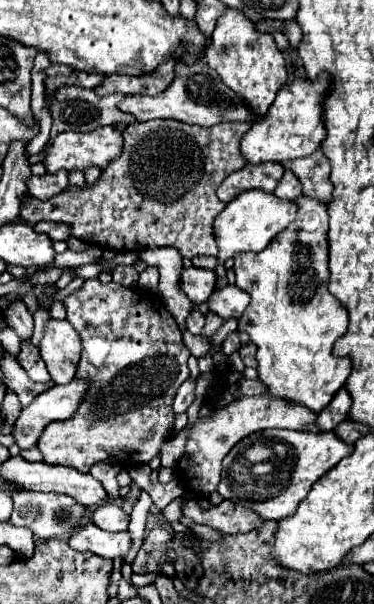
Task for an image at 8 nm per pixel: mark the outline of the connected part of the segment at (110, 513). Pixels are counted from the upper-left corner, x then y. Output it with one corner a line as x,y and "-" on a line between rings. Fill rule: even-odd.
107,501
93,511
91,521
105,531
127,531
129,515
117,503

